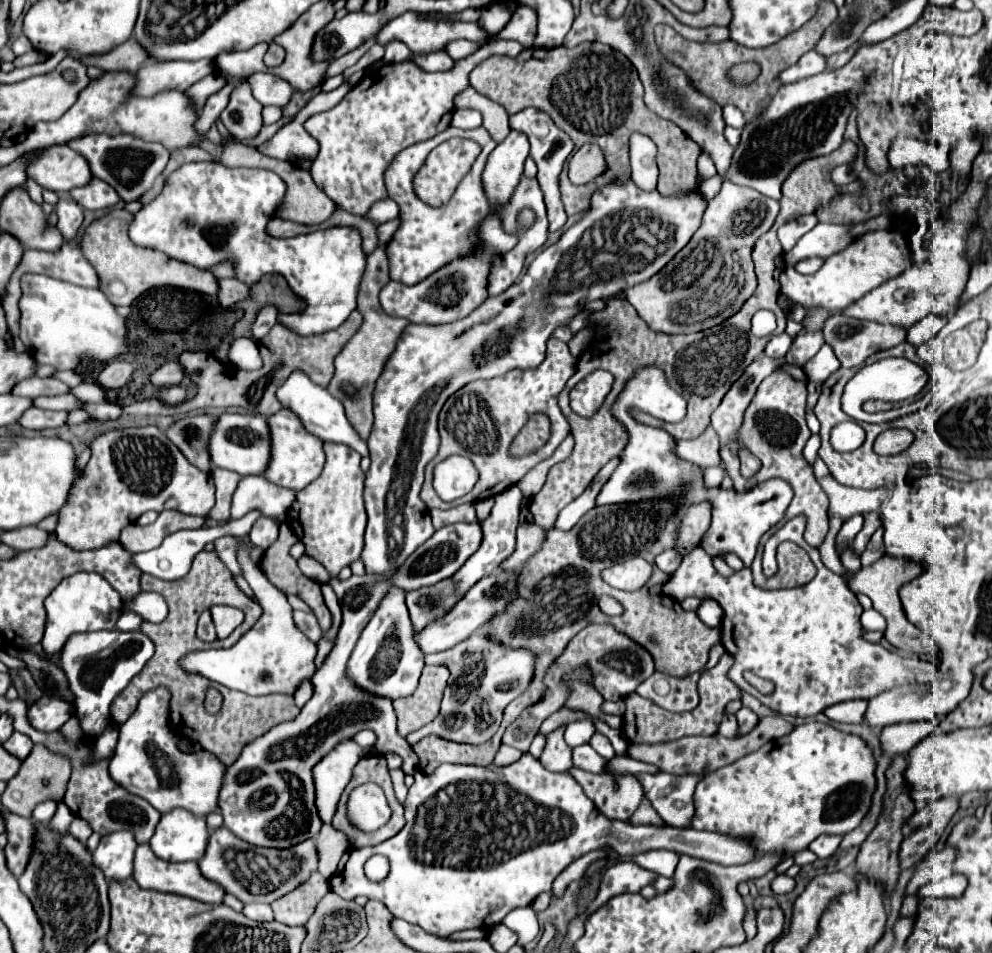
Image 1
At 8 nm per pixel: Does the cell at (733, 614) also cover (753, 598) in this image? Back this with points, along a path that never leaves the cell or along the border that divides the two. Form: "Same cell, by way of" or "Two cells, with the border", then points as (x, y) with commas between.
Same cell, by way of (737, 602)

